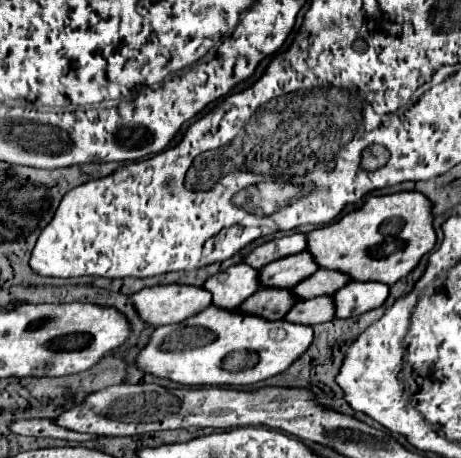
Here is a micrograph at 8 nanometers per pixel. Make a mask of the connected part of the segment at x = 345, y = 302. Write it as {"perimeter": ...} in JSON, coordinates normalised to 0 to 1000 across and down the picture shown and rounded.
{"perimeter":[[[761,611],[753,624],[744,624],[722,651],[727,651],[727,690],[731,694],[757,694],[779,690],[787,681],[800,681],[818,668],[826,668],[844,646],[844,624],[826,616],[770,616]]]}

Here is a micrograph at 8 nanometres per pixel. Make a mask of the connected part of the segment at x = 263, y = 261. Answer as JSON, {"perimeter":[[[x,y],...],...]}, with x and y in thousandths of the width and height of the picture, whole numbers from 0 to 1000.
{"perimeter":[[[631,511],[631,515],[614,515],[614,520],[566,533],[562,541],[553,541],[531,559],[531,576],[566,590],[592,568],[605,568],[657,546],[662,546],[662,511]]]}

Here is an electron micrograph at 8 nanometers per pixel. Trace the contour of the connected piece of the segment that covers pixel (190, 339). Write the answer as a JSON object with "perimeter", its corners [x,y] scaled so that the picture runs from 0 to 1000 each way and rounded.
{"perimeter":[[[453,668],[427,690],[393,703],[393,707],[367,707],[345,712],[323,751],[302,773],[302,803],[315,812],[328,812],[345,825],[367,825],[375,834],[401,838],[401,843],[536,843],[557,838],[566,830],[579,830],[605,812],[618,812],[644,782],[653,782],[666,760],[679,751],[679,716],[662,707],[636,707],[623,699],[575,699],[566,690],[527,686],[518,677],[492,677]]]}

